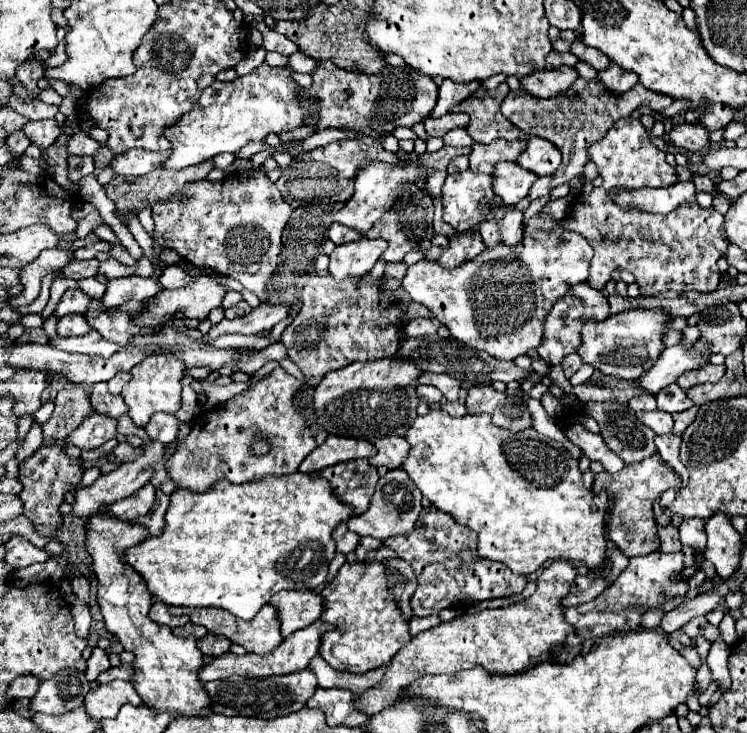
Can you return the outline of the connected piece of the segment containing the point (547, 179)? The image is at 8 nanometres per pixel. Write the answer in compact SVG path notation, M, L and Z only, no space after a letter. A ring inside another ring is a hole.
M636 84L632 90L624 92L616 100L612 100L612 96L608 94L608 104L604 100L600 102L600 98L602 96L572 96L572 88L568 88L566 92L558 94L556 98L548 98L546 102L542 102L540 98L532 98L528 94L522 94L518 90L510 92L510 96L504 100L502 114L514 126L518 126L526 136L546 138L562 150L560 170L552 176L540 176L534 182L534 186L530 188L530 194L528 194L530 202L534 202L538 198L550 200L550 190L554 186L568 184L568 180L572 180L574 176L580 176L586 162L590 160L588 146L592 146L592 142L600 140L600 136L604 136L604 132L608 132L608 128L612 128L612 124L616 120L630 116L636 110L636 106L648 106L648 108L660 112L662 108L668 108L674 102L674 100L668 100L668 96L660 96L658 92L648 92L648 88L644 88L642 84ZM616 110L619 111L619 114Z

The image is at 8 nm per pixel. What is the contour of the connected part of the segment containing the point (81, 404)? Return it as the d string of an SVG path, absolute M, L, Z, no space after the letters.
M70 384L58 390L54 398L54 412L48 422L42 426L44 430L44 446L50 446L54 440L66 438L74 432L86 416L92 414L90 394L80 384Z

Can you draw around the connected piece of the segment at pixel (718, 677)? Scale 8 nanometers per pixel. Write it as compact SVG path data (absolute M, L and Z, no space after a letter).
M718 638L716 642L712 642L712 648L706 656L706 664L710 668L710 674L712 674L712 680L718 684L718 689L722 692L729 690L731 686L730 674L728 674L728 644Z

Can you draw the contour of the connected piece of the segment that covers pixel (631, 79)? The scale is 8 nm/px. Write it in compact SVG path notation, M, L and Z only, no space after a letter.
M610 64L608 70L600 72L598 78L604 82L604 86L608 86L614 94L622 94L624 90L632 88L638 82L638 76L634 72L626 72L616 64Z

